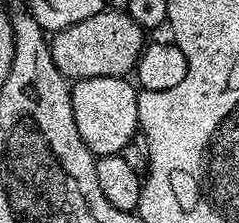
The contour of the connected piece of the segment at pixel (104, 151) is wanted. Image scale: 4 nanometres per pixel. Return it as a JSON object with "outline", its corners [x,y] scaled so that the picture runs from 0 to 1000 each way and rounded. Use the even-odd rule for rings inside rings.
{"outline":[[[456,336],[452,345],[368,345],[322,359],[297,386],[301,525],[318,543],[318,578],[397,695],[506,695],[540,637],[582,601],[577,565],[577,413],[540,350]]]}

